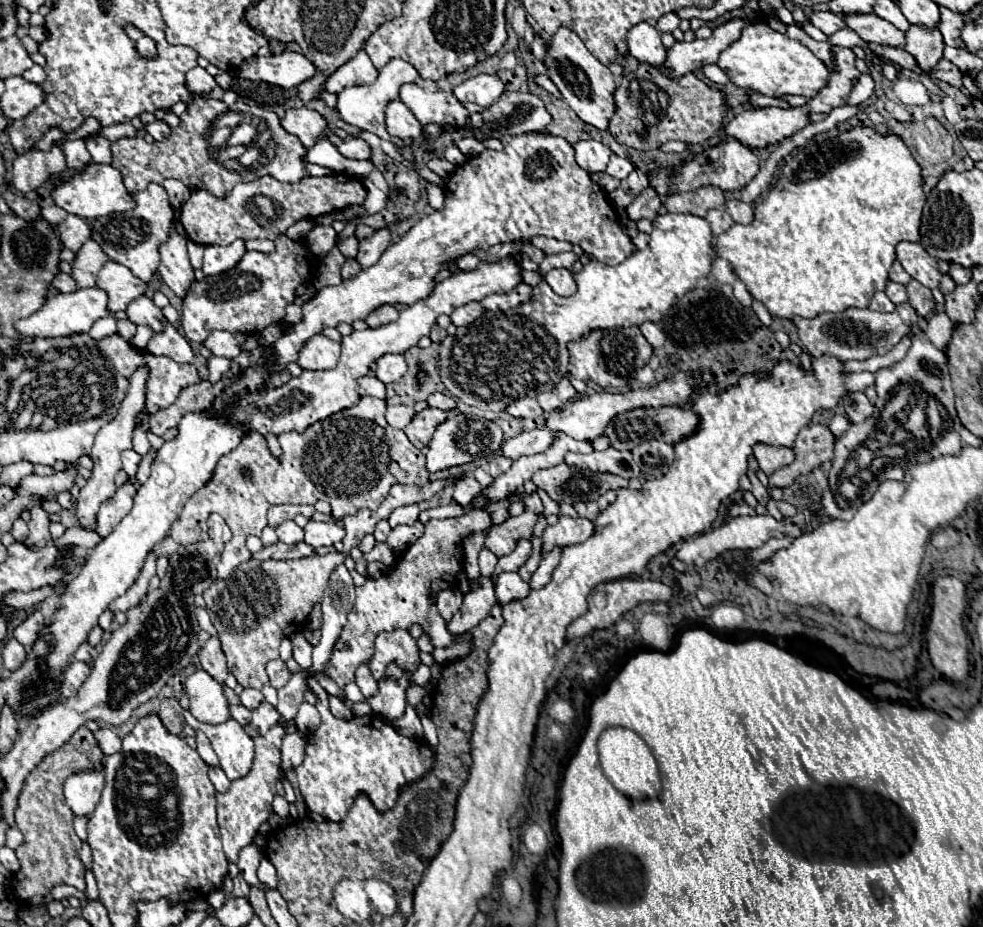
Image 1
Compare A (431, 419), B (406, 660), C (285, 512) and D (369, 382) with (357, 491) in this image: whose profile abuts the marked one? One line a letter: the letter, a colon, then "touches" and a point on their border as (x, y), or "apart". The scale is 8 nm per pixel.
A: touches (410, 441)
B: apart
C: touches (284, 503)
D: touches (373, 396)

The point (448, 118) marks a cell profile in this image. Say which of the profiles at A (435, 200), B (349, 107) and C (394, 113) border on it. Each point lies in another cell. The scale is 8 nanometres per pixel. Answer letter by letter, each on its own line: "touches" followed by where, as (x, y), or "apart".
A: apart
B: touches (402, 84)
C: touches (410, 111)

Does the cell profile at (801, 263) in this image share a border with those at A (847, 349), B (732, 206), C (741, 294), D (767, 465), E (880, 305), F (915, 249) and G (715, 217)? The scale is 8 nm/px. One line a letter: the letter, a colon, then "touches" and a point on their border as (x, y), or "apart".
A: touches (829, 312)
B: touches (747, 223)
C: touches (745, 287)
D: apart
E: touches (872, 295)
F: touches (901, 241)
G: touches (725, 231)

